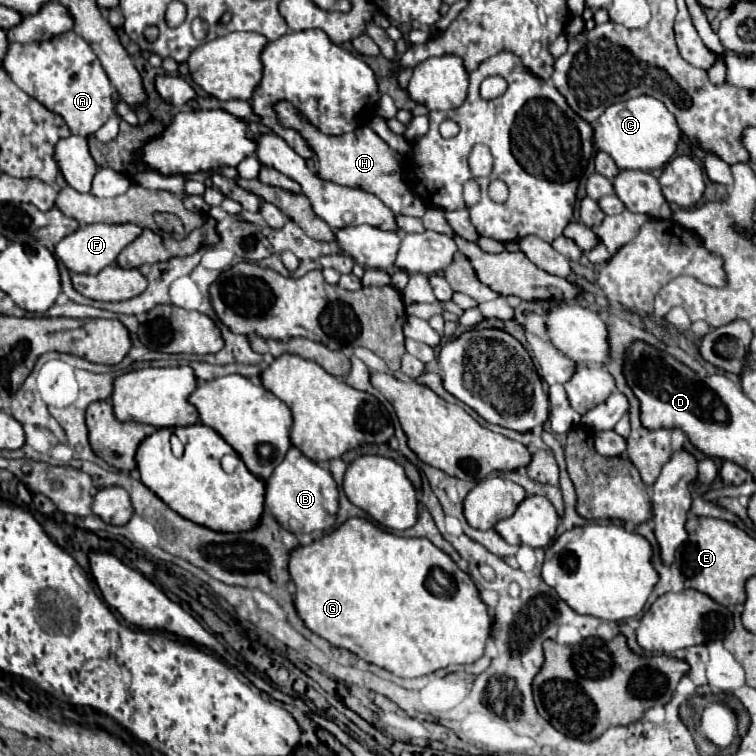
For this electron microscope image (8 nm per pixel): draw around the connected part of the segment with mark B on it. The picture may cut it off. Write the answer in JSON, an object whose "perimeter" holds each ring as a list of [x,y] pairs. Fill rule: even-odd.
{"perimeter":[[[292,447],[286,453],[286,459],[266,479],[264,505],[276,517],[276,521],[290,533],[302,535],[312,531],[328,531],[332,529],[338,513],[338,485],[328,469],[322,469],[300,449]]]}

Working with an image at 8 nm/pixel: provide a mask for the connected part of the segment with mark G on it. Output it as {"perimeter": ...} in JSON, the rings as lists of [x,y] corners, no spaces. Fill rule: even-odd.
{"perimeter":[[[348,519],[346,523],[342,523],[336,530],[326,533],[322,539],[310,543],[310,545],[302,545],[298,549],[294,549],[290,553],[290,563],[288,563],[292,581],[296,585],[296,595],[294,595],[294,605],[298,615],[304,619],[306,627],[310,631],[314,631],[316,635],[324,637],[326,641],[330,641],[330,645],[334,647],[342,647],[352,651],[354,655],[358,655],[360,659],[374,663],[382,669],[388,669],[390,673],[398,675],[398,677],[422,677],[422,675],[430,675],[438,669],[444,669],[448,665],[468,665],[478,661],[484,655],[484,647],[488,637],[492,635],[492,625],[494,619],[488,613],[486,603],[480,599],[478,587],[472,581],[472,577],[464,571],[460,571],[460,567],[452,561],[452,557],[448,553],[444,553],[442,549],[438,549],[434,543],[426,541],[426,539],[416,539],[416,537],[398,537],[394,533],[388,533],[380,527],[376,527],[374,523],[370,523],[368,519]]]}

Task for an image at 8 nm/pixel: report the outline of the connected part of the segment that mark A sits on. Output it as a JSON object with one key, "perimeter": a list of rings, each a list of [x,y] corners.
{"perimeter":[[[74,31],[52,37],[42,43],[10,43],[2,59],[10,79],[30,97],[60,115],[72,135],[94,135],[114,113],[112,85],[92,47]]]}

